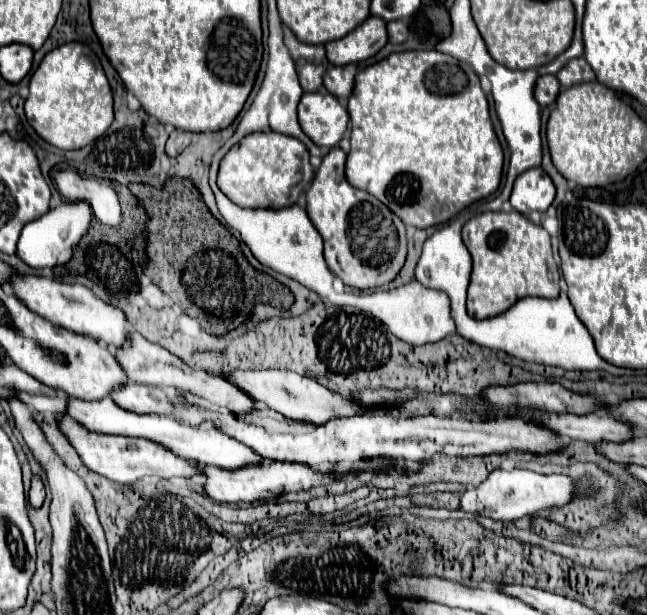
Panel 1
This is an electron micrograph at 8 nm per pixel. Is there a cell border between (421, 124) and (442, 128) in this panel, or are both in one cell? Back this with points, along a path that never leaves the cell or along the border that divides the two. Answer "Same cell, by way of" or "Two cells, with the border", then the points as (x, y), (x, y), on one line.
Same cell, by way of (424, 130)

